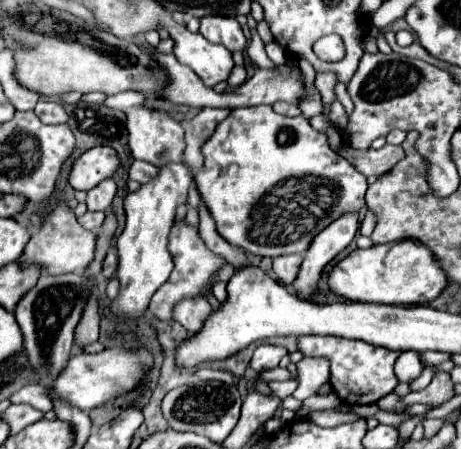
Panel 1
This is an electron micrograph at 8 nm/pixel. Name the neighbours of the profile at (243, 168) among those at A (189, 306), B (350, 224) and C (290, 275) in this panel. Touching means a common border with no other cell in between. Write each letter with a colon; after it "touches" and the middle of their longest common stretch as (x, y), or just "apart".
A: apart
B: touches (328, 225)
C: touches (287, 254)

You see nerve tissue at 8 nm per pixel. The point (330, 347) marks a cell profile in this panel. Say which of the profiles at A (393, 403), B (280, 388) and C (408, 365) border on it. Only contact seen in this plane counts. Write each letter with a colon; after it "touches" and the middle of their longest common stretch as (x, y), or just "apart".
A: touches (383, 396)
B: apart
C: touches (394, 365)

